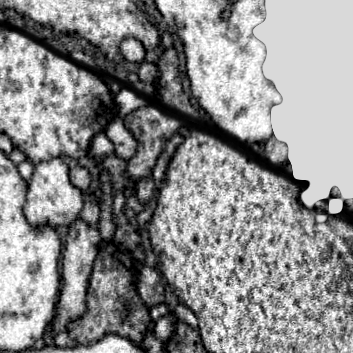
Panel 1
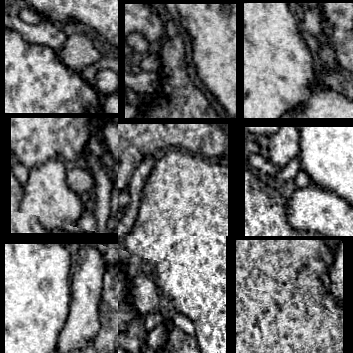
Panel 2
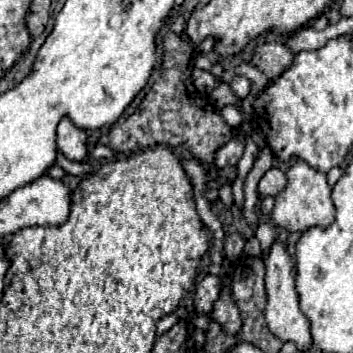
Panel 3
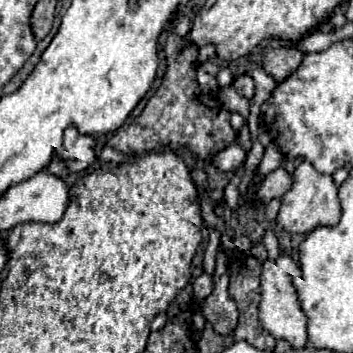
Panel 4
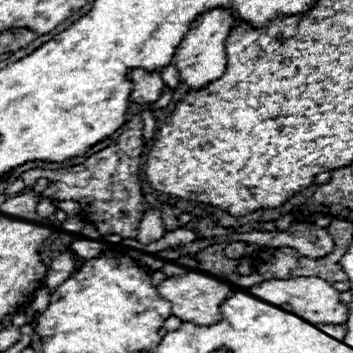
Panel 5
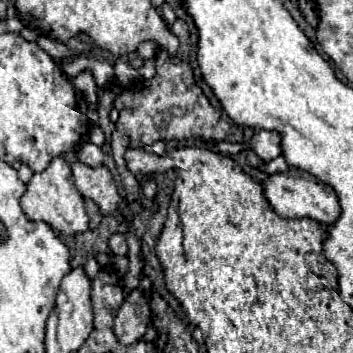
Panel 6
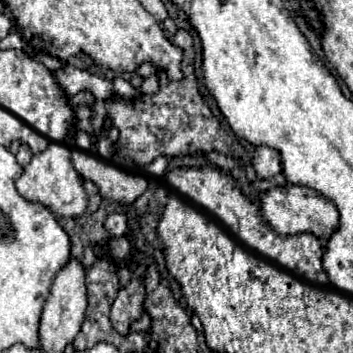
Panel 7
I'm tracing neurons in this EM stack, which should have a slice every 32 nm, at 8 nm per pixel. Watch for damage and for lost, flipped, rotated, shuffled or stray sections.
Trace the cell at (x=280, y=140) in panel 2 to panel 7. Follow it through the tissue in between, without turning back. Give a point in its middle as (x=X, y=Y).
(x=268, y=162)

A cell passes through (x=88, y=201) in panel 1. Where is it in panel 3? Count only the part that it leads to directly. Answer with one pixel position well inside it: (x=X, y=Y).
(x=264, y=233)

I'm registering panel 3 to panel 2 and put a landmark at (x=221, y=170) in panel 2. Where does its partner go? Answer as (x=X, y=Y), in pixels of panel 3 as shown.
(x=114, y=166)

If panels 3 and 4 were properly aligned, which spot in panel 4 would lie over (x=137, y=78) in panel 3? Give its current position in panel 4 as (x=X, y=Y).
(x=142, y=81)

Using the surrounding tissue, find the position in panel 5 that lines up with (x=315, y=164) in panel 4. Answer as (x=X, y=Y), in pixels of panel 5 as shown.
(x=163, y=298)

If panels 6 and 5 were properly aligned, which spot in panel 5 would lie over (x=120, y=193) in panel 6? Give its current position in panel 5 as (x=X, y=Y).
(x=182, y=249)

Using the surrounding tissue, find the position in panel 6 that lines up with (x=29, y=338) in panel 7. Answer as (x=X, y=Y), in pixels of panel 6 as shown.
(x=33, y=349)

